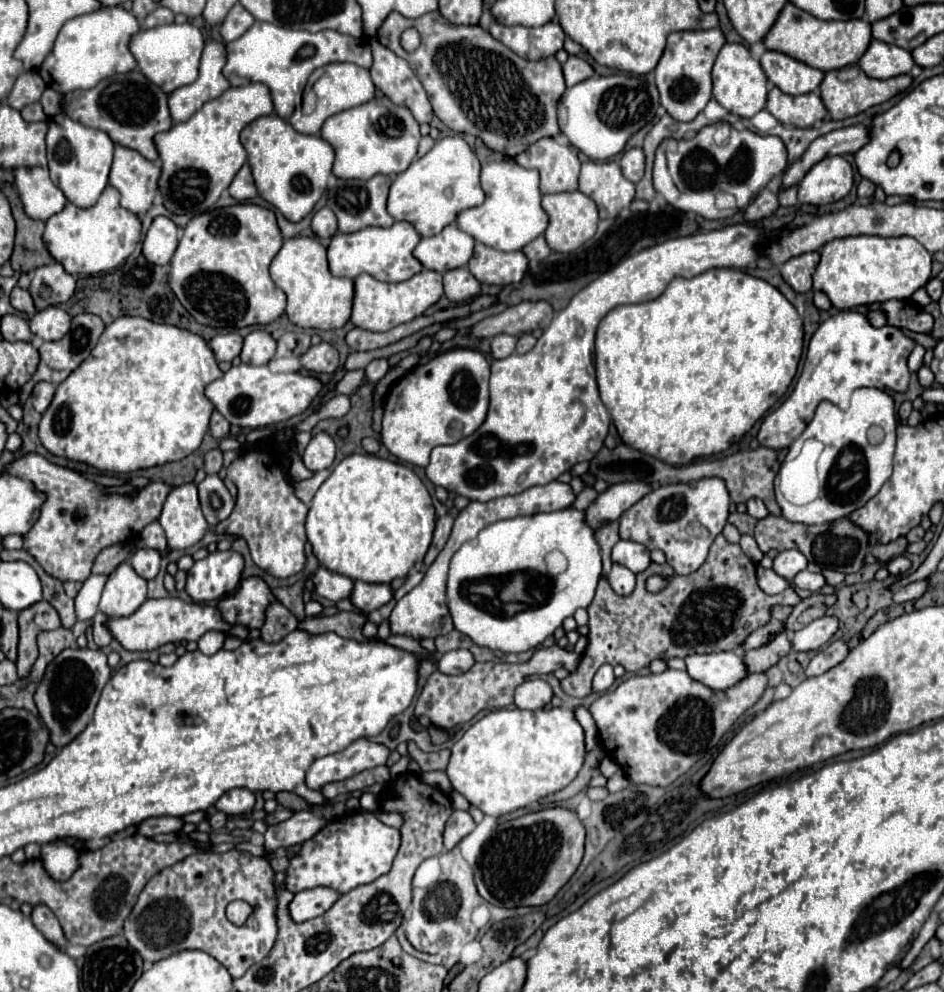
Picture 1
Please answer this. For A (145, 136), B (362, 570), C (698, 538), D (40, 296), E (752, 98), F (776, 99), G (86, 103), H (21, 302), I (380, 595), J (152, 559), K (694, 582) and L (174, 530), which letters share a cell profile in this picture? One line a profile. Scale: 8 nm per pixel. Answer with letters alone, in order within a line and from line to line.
A G
B
C
D
E
F
H
I
J
K
L

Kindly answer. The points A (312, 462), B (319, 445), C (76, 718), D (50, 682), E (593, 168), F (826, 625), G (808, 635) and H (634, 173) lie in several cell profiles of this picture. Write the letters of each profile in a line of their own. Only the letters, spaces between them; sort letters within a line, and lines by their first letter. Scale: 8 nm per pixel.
A B
C D
E
F G
H

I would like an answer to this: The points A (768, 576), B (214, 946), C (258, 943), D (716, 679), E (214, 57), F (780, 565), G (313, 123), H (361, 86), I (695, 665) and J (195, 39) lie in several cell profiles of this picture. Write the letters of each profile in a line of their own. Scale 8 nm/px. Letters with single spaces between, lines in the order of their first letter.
A
B C
D I
E
F
G H
J

